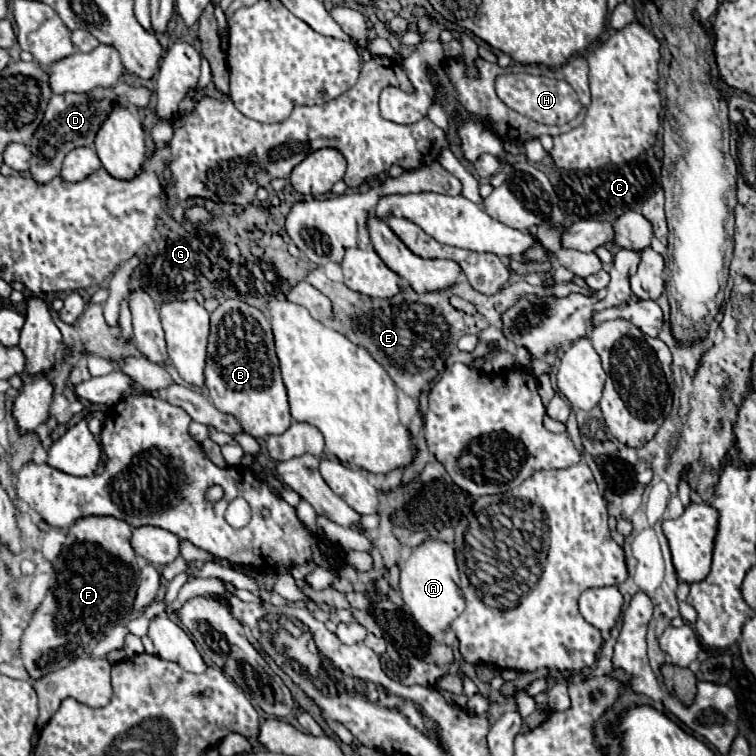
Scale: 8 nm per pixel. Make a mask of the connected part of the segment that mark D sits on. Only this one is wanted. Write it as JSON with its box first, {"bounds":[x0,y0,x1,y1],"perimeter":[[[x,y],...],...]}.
{"bounds":[29,83,151,185],"perimeter":[[[119,83],[111,89],[93,89],[93,93],[79,93],[79,95],[65,93],[65,95],[53,95],[49,99],[43,121],[35,129],[29,141],[29,151],[31,151],[29,173],[35,183],[43,185],[49,183],[53,177],[57,177],[61,171],[61,161],[71,149],[79,145],[93,145],[93,135],[101,127],[101,121],[105,121],[105,117],[109,115],[109,109],[117,97],[121,97],[121,101],[125,103],[131,103],[133,107],[147,107],[151,93],[145,87],[131,87]]]}

